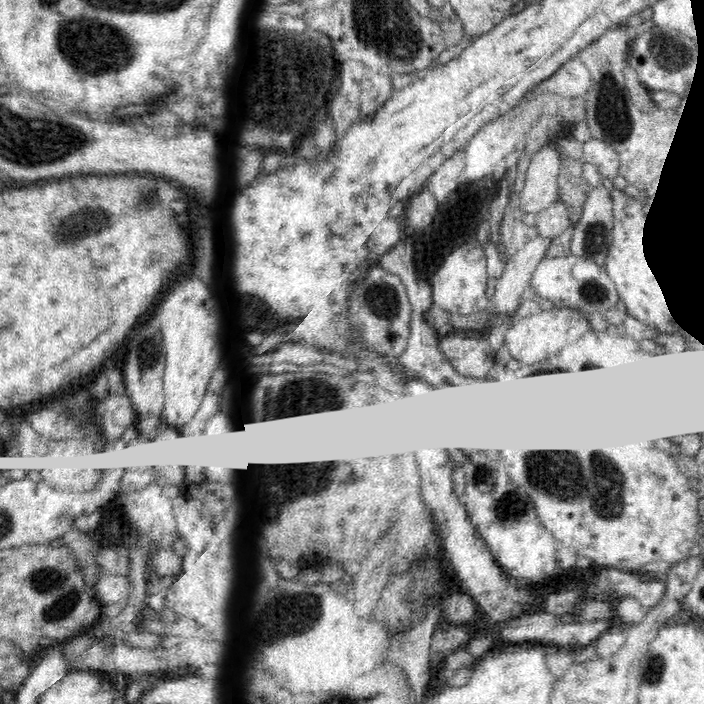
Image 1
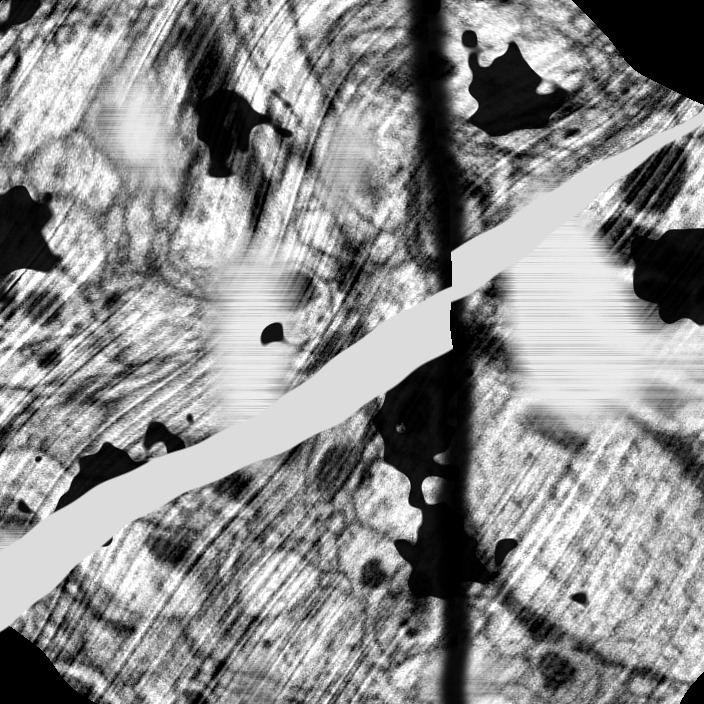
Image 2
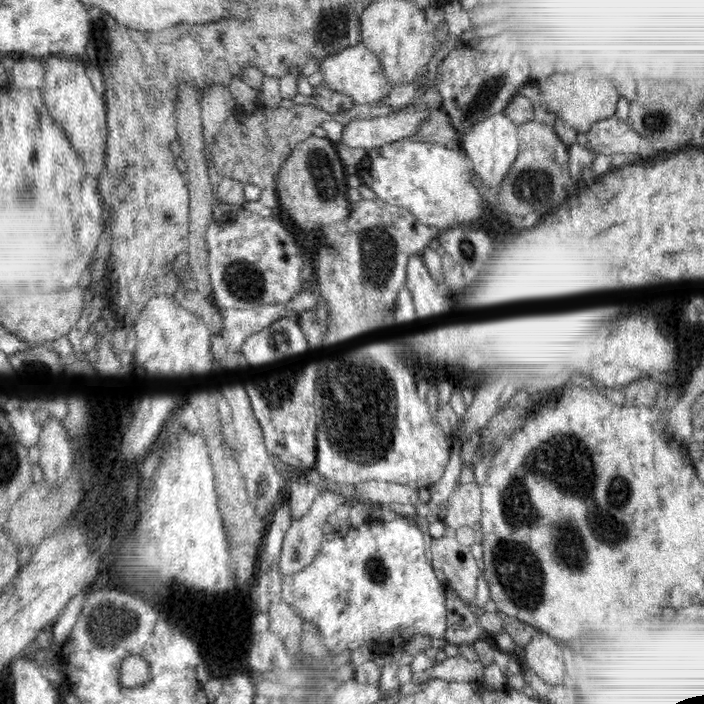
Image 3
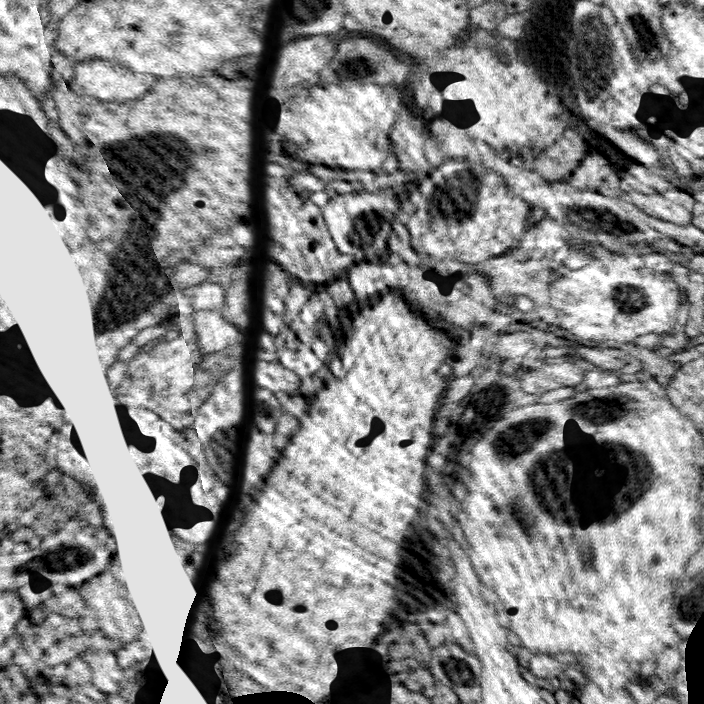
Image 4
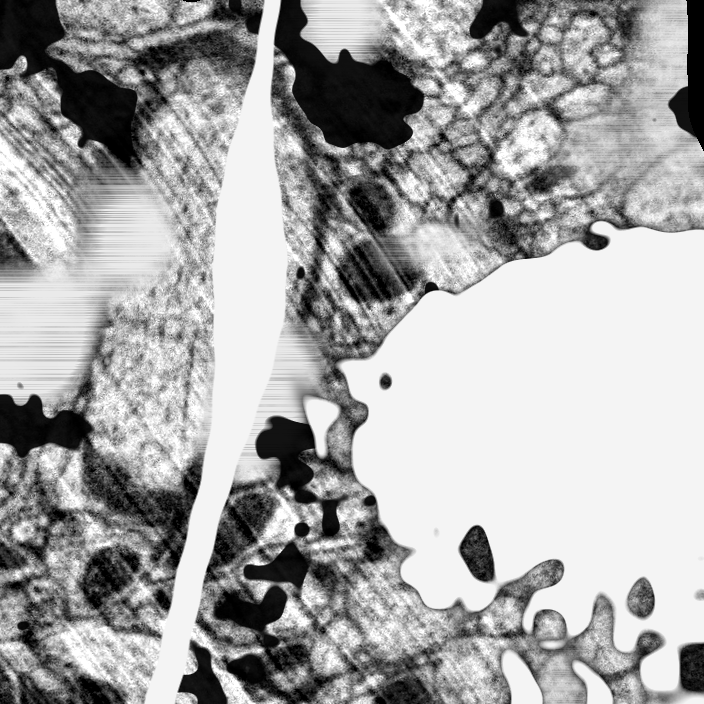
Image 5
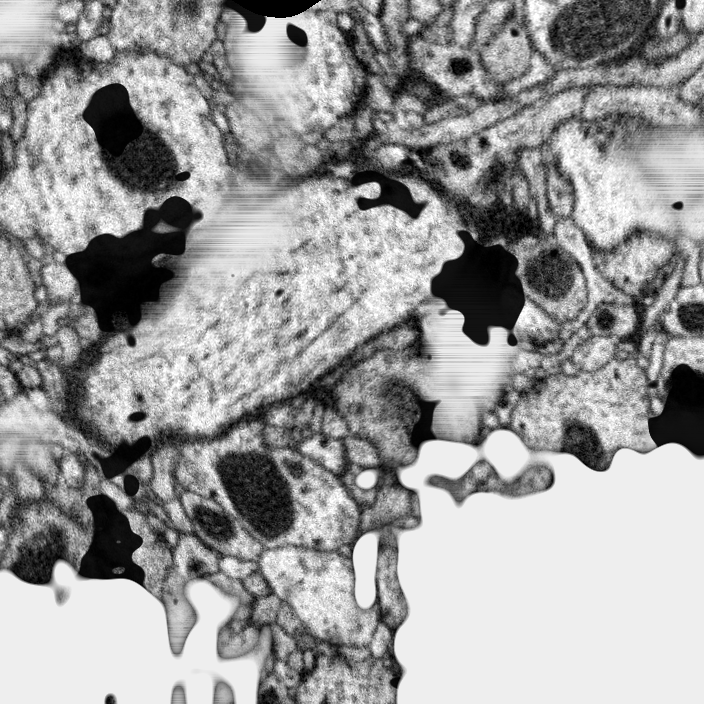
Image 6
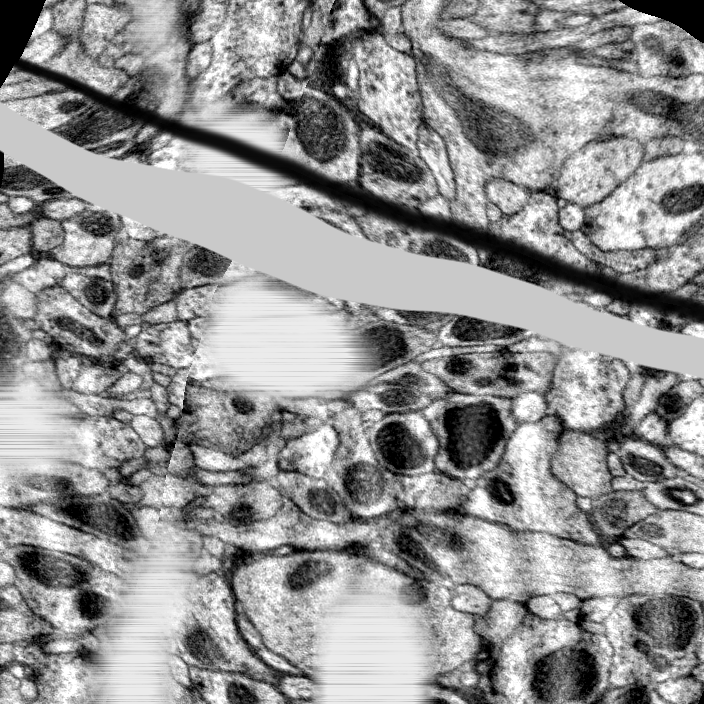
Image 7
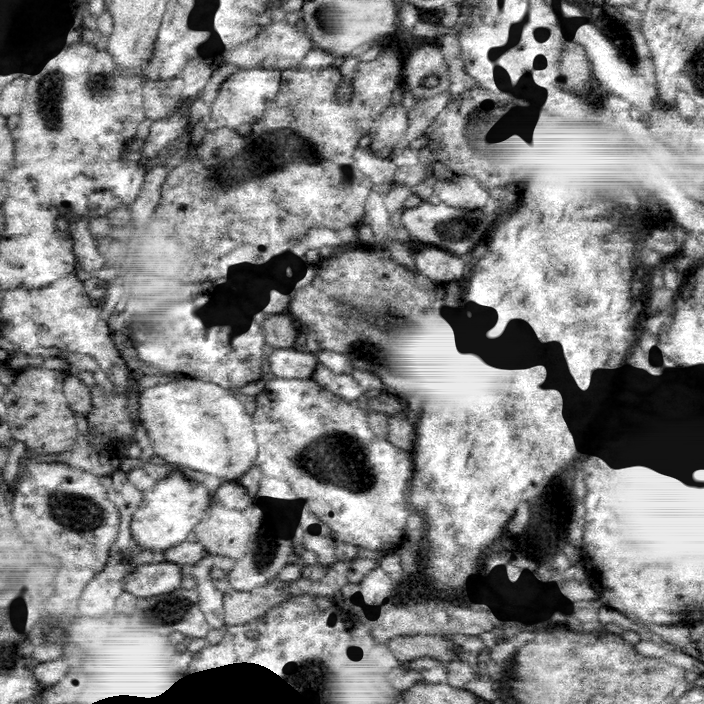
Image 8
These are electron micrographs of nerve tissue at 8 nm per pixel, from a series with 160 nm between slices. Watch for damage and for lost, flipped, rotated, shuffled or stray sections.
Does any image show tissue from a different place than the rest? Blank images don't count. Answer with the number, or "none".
7

